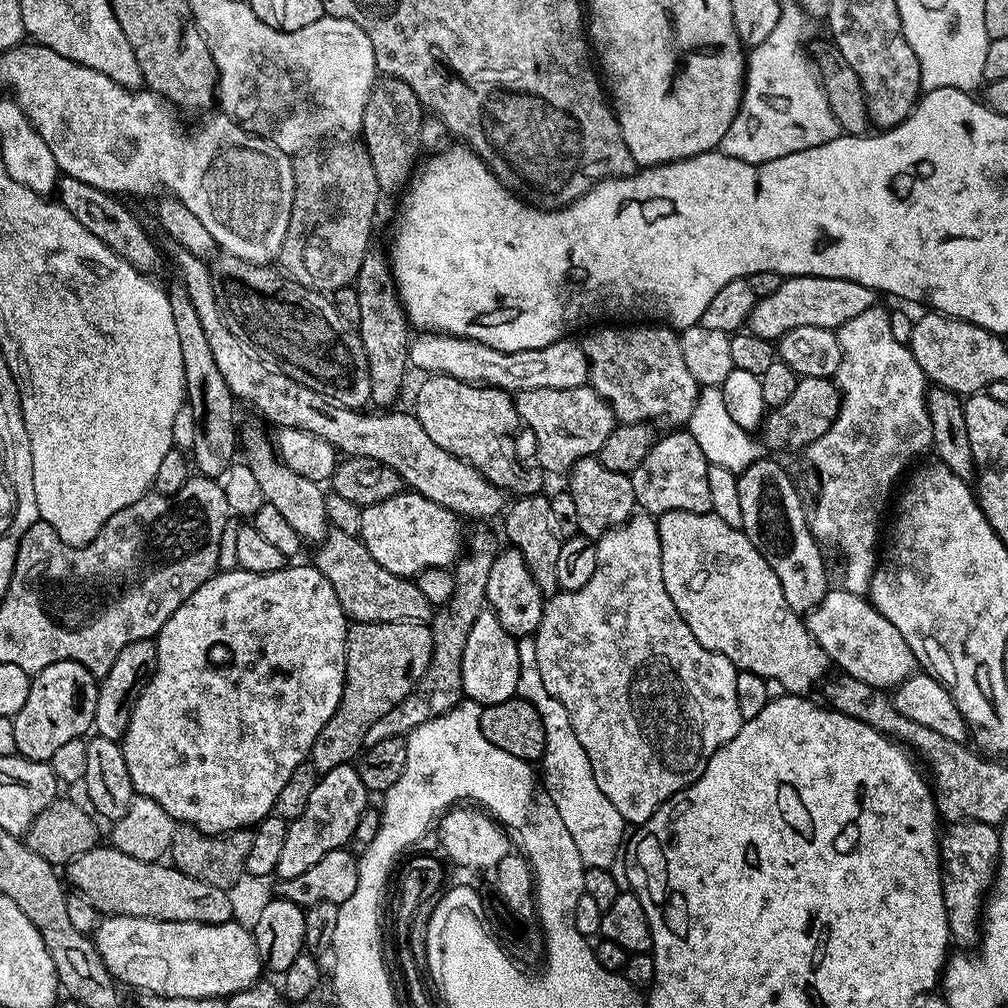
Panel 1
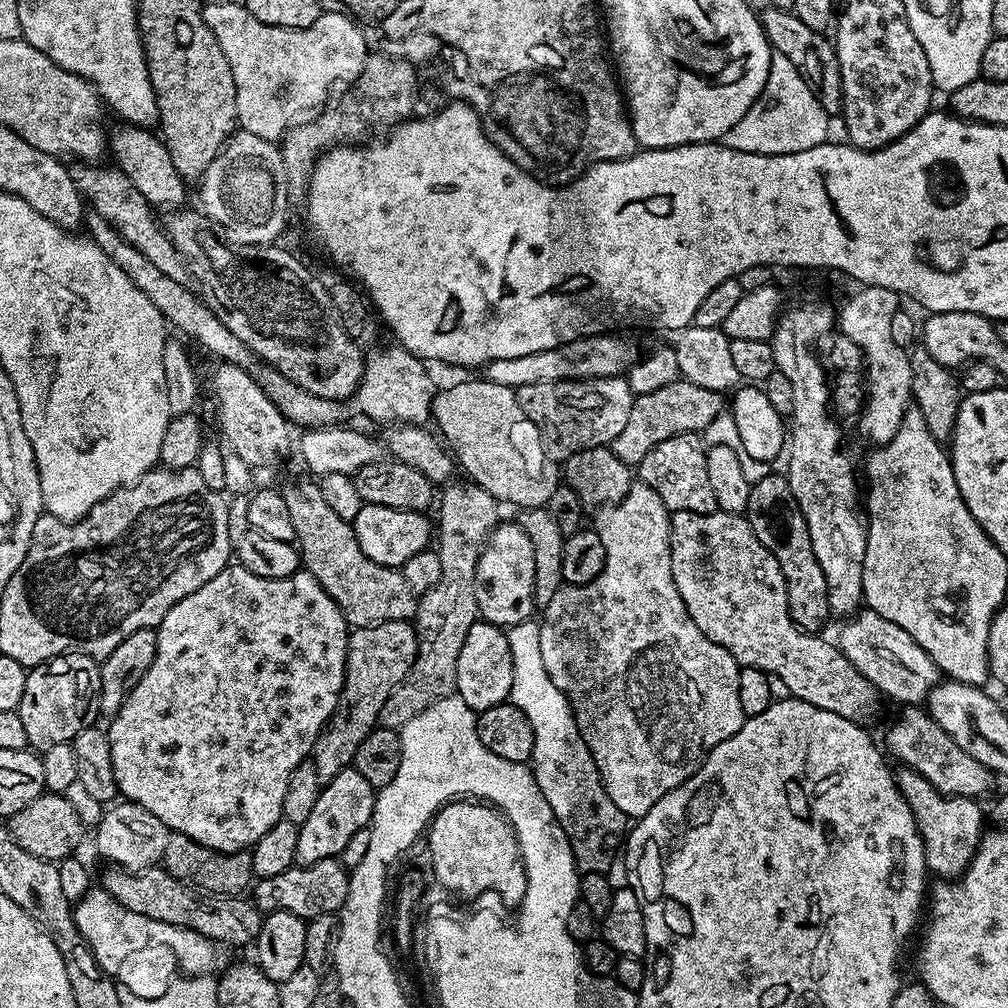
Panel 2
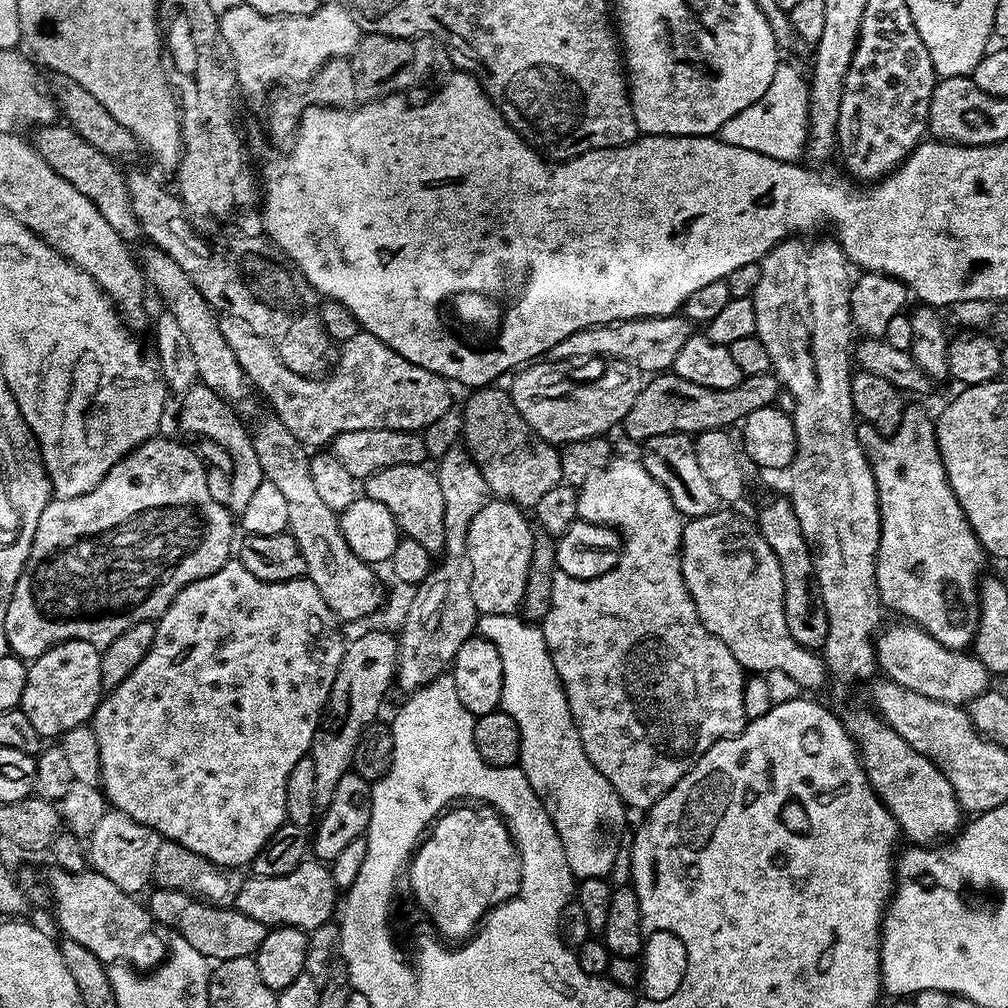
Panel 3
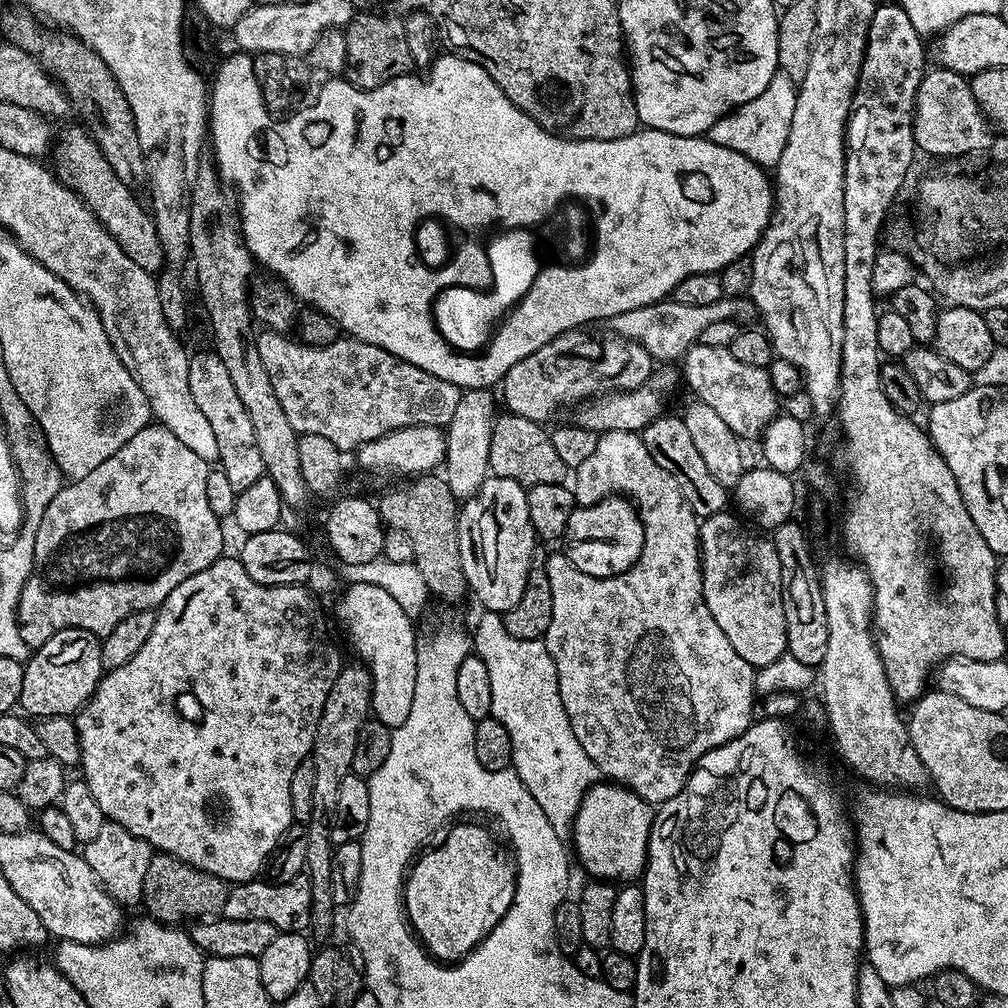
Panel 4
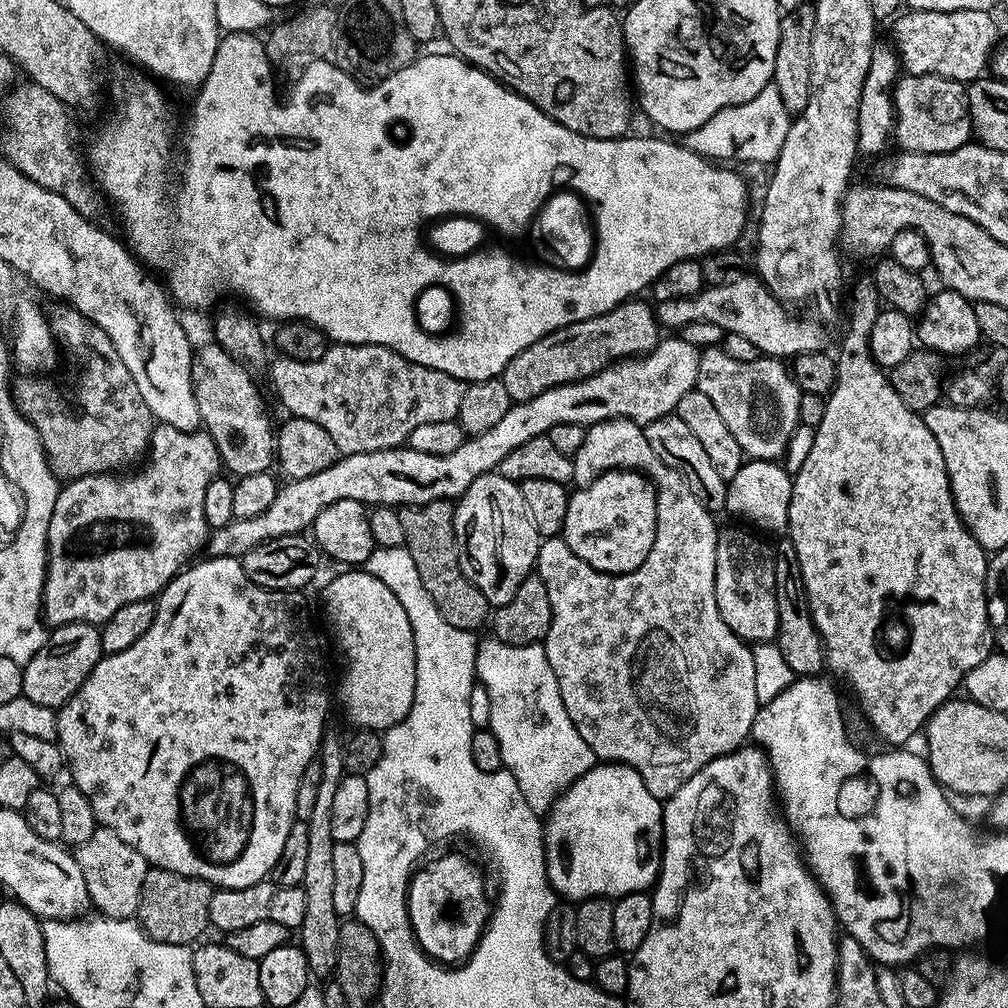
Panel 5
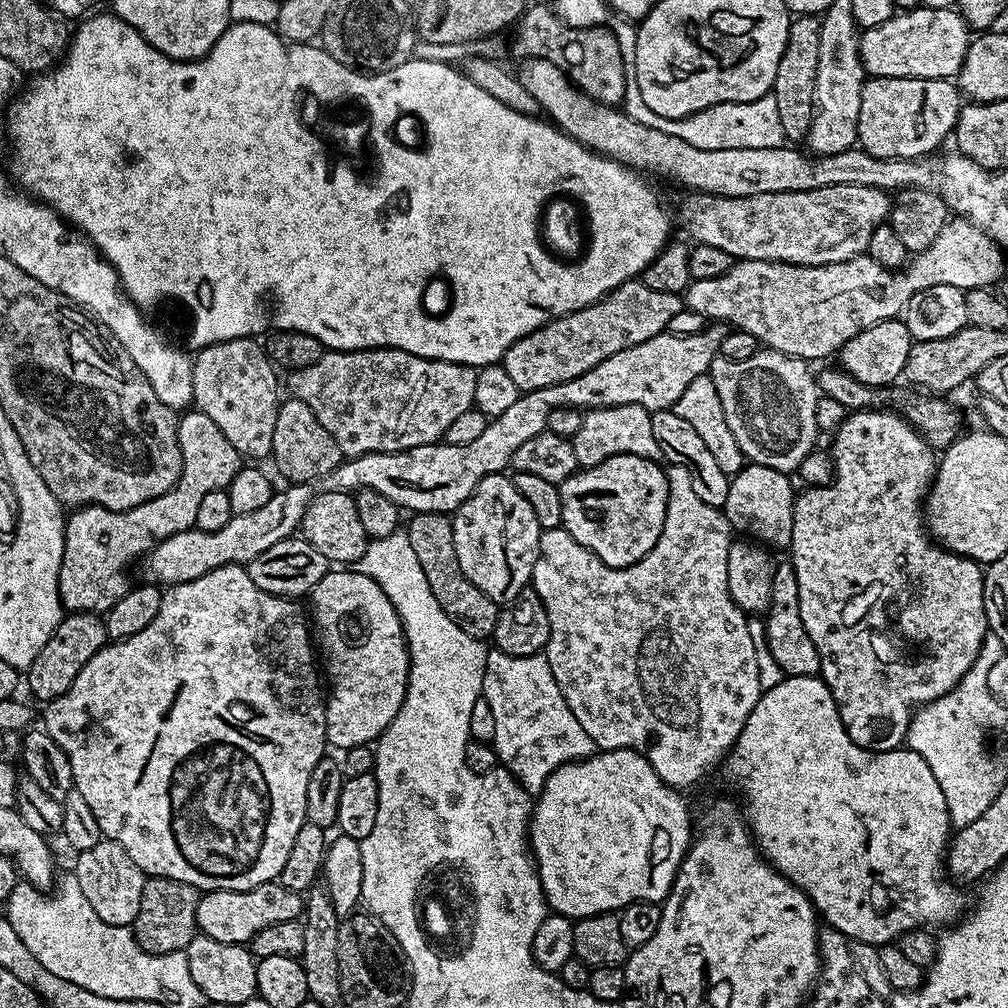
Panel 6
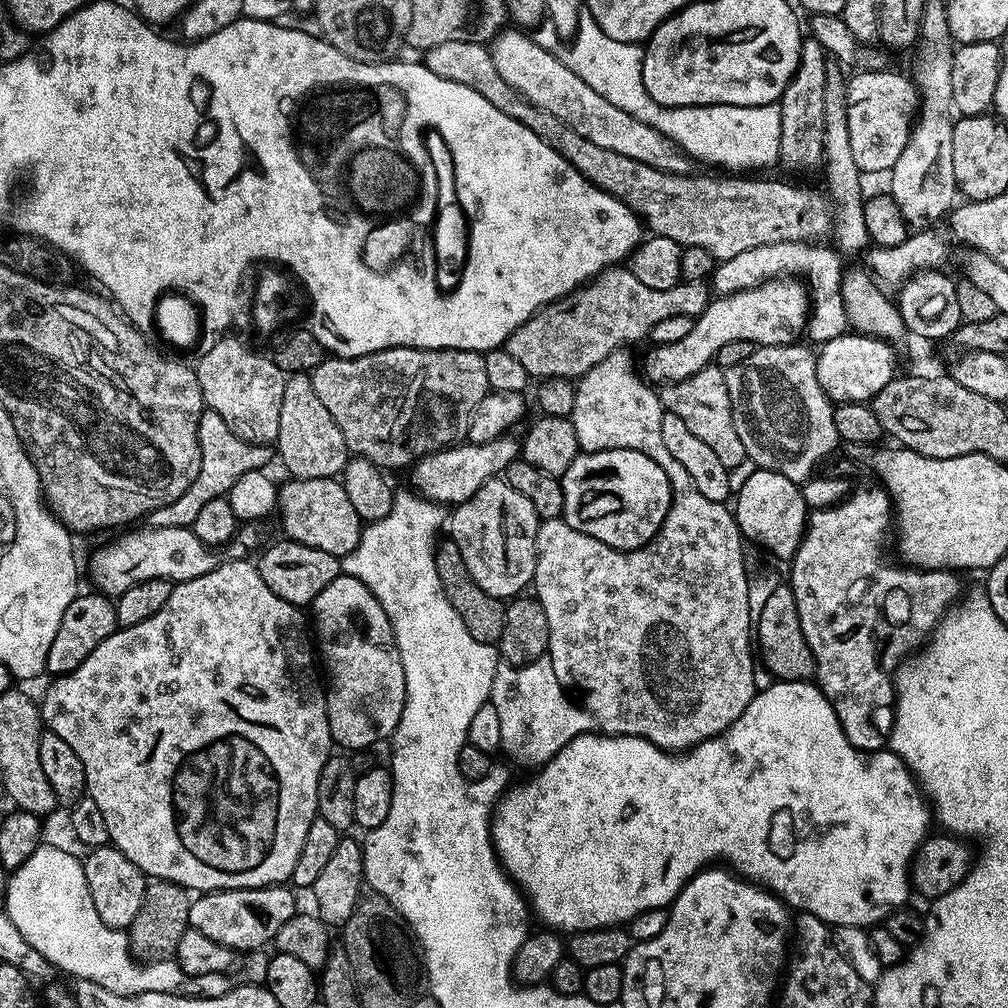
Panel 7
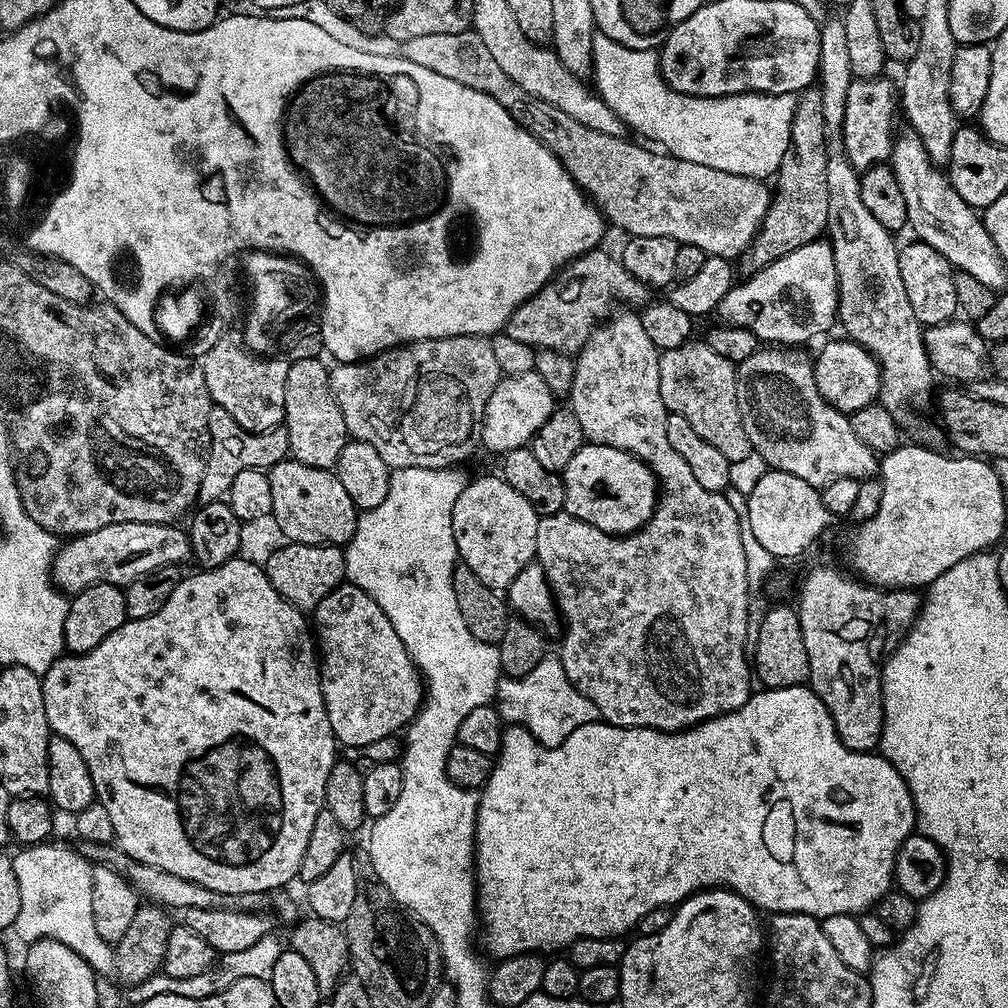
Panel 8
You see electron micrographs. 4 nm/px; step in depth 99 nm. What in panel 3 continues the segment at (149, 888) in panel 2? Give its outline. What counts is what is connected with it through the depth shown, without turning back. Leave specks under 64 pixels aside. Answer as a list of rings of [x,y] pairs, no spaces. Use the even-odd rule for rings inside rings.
[[[165,888],[149,891],[147,896],[146,907],[153,921],[157,925],[165,924],[166,927],[173,928],[171,931],[175,935],[190,942],[190,946],[194,946],[198,954],[207,956],[212,962],[247,956],[255,957],[270,930],[269,925],[254,922],[254,918],[246,918],[246,914],[239,912],[235,906],[214,908],[210,904],[194,899],[193,896]]]

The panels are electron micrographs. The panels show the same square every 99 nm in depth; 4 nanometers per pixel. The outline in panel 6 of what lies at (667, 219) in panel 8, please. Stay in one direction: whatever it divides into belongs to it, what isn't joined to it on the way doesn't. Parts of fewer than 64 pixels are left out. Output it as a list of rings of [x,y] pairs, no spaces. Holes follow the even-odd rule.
[[[822,186],[809,192],[750,194],[746,198],[709,196],[706,192],[688,194],[680,204],[680,224],[697,244],[726,250],[736,260],[780,260],[783,264],[826,266],[863,256],[874,230],[889,219],[894,200],[885,189],[870,186]]]

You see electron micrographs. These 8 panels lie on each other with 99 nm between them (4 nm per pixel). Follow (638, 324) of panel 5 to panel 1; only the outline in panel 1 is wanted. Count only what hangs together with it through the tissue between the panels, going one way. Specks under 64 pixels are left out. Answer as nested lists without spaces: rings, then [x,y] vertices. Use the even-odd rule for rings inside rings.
[[[592,387],[550,390],[535,388],[515,393],[516,415],[536,439],[536,460],[545,473],[567,473],[582,458],[596,456],[618,421],[612,407]]]

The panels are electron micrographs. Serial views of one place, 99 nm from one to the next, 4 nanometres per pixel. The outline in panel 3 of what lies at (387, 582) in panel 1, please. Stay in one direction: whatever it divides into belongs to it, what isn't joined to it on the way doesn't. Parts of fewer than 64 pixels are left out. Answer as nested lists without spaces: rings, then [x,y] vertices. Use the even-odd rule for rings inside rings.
[[[268,414],[257,428],[253,427],[251,434],[265,480],[274,482],[284,495],[290,513],[288,532],[294,542],[298,542],[302,558],[306,558],[306,579],[318,586],[318,594],[322,594],[326,606],[330,606],[337,620],[364,620],[374,615],[384,604],[384,588],[376,577],[377,569],[362,562],[362,558],[346,546],[339,515],[326,506],[310,479],[309,449],[298,442],[298,438],[294,438],[294,434],[290,434],[290,430],[286,430],[284,423],[274,414]]]

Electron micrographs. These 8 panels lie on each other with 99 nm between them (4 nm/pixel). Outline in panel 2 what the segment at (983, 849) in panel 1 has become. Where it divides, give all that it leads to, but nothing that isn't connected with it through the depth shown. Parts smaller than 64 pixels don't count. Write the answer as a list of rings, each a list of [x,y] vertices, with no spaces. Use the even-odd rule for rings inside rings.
[[[901,767],[895,773],[896,784],[900,787],[902,798],[914,814],[914,822],[920,831],[924,843],[924,853],[929,873],[944,882],[952,882],[964,875],[974,854],[978,850],[981,838],[986,831],[986,812],[979,808],[977,801],[968,796],[944,796],[922,774],[913,768]]]

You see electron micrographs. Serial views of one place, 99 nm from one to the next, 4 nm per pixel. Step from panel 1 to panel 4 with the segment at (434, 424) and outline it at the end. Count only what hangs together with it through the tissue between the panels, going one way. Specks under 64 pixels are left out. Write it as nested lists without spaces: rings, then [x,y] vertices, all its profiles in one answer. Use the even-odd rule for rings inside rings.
[[[511,414],[497,415],[490,438],[488,466],[491,475],[510,478],[525,486],[542,482],[565,483],[569,479],[567,476],[570,476],[570,469],[564,465],[562,458],[558,458],[549,433],[549,429],[543,423],[530,418]]]

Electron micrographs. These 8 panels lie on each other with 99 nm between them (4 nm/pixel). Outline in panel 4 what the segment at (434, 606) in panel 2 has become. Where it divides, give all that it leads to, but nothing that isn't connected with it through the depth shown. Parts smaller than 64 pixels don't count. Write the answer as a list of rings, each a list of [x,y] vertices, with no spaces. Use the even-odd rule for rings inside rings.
[[[492,388],[463,389],[454,418],[450,418],[446,426],[446,458],[442,465],[442,479],[460,502],[470,499],[490,475],[490,438],[498,415],[498,396],[494,393]]]

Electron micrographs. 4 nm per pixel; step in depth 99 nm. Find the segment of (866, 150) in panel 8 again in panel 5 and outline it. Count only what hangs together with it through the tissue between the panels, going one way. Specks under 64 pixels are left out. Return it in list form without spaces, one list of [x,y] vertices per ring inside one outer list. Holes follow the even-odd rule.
[[[904,74],[896,81],[896,86],[892,90],[892,101],[896,107],[894,144],[897,149],[938,154],[958,150],[973,139],[968,90],[957,80],[941,76]]]

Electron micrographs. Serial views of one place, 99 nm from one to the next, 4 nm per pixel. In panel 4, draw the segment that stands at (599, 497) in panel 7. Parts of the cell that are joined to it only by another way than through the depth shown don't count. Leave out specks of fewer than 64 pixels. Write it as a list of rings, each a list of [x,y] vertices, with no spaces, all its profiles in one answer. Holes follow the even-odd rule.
[[[615,494],[605,500],[596,500],[593,504],[577,506],[574,514],[570,514],[570,522],[566,526],[564,540],[568,561],[582,574],[590,574],[598,578],[617,576],[630,570],[642,554],[644,545],[644,527],[640,521],[635,503],[627,495]]]

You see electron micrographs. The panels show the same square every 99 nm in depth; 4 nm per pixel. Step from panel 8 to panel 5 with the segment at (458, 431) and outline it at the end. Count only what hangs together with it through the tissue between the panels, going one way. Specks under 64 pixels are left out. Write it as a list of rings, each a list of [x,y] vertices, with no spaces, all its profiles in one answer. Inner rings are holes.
[[[333,343],[326,354],[318,358],[318,362],[298,362],[294,358],[280,356],[271,361],[271,368],[272,388],[288,414],[318,422],[318,426],[322,426],[322,430],[334,438],[337,450],[346,456],[373,452],[379,448],[399,448],[407,441],[414,426],[422,426],[422,422],[457,419],[466,387],[465,381],[442,370],[410,362],[402,354],[381,344]]]

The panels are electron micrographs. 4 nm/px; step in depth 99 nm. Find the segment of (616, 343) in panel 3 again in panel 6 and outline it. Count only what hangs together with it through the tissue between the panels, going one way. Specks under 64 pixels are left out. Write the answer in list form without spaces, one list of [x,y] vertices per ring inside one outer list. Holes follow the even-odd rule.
[[[952,218],[942,226],[942,230],[938,230],[938,238],[934,238],[926,250],[915,253],[902,268],[887,268],[866,254],[826,266],[783,264],[780,260],[736,260],[730,270],[718,274],[718,278],[692,281],[684,289],[682,299],[686,308],[702,314],[705,321],[719,322],[746,334],[754,334],[760,345],[773,352],[815,362],[827,356],[835,357],[841,346],[854,338],[854,334],[862,334],[862,330],[878,322],[897,319],[927,288],[958,286],[967,290],[995,285],[995,280],[1004,272],[1003,255],[1001,246],[983,229],[969,220]]]

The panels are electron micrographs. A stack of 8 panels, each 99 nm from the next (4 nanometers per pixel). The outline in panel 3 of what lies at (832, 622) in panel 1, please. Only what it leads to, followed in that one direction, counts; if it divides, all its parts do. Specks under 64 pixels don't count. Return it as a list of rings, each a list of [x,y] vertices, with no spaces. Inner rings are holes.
[[[911,622],[896,623],[900,624],[885,627],[874,640],[877,665],[887,679],[898,682],[898,686],[906,686],[906,690],[914,690],[914,694],[961,706],[989,691],[989,670],[975,655],[942,646]]]

